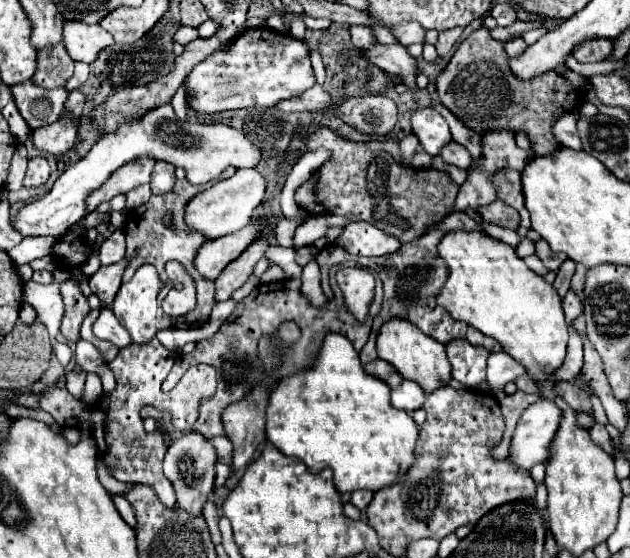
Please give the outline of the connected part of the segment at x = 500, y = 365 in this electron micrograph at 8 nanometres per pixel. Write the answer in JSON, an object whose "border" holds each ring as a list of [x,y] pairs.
{"border":[[[492,352],[488,356],[488,384],[492,386],[492,390],[496,390],[498,398],[504,398],[504,384],[512,382],[518,376],[524,376],[526,370],[522,370],[522,366],[518,366],[506,352]]]}

